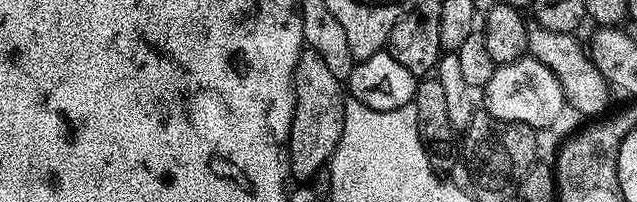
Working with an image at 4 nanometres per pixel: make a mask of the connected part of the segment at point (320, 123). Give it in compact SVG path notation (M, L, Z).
M304 46L295 66L295 108L291 122L291 136L287 138L289 175L295 181L311 181L319 170L330 164L343 132L343 104L345 87L325 65L321 53Z

